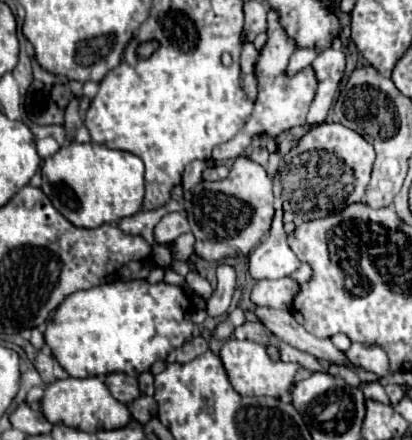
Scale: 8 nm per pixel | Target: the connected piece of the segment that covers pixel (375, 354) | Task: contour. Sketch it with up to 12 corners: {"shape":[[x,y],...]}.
{"shape":[[353,342],[345,350],[347,362],[389,376],[387,354],[377,344]]}

